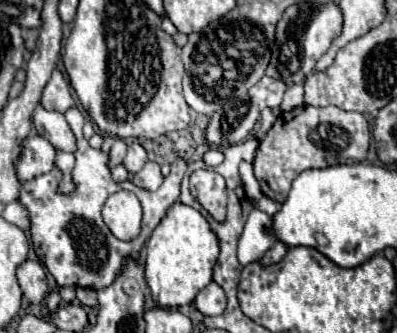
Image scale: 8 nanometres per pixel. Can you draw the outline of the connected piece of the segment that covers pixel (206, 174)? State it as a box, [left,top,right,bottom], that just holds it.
[189,169,227,220]

